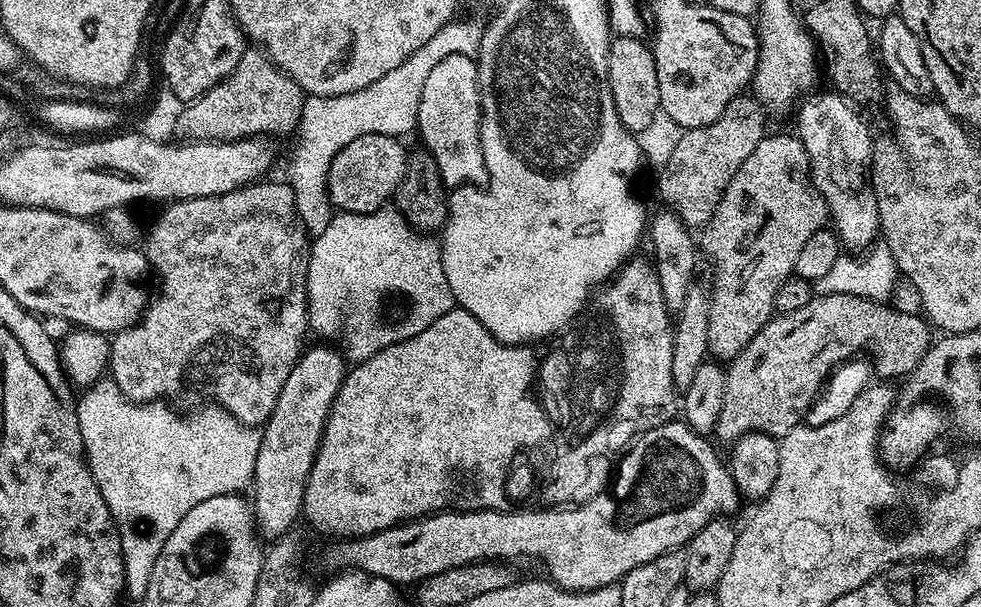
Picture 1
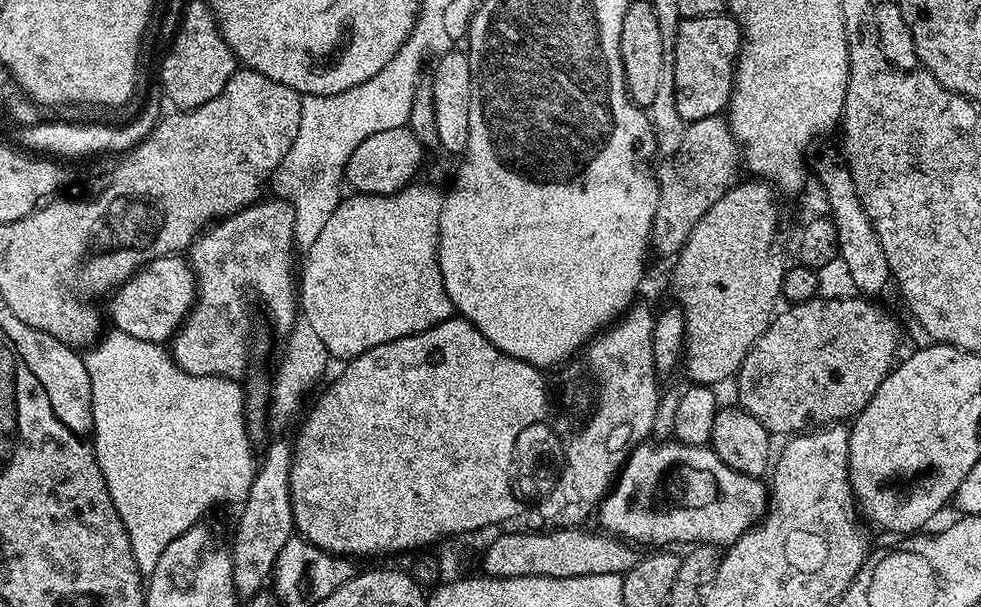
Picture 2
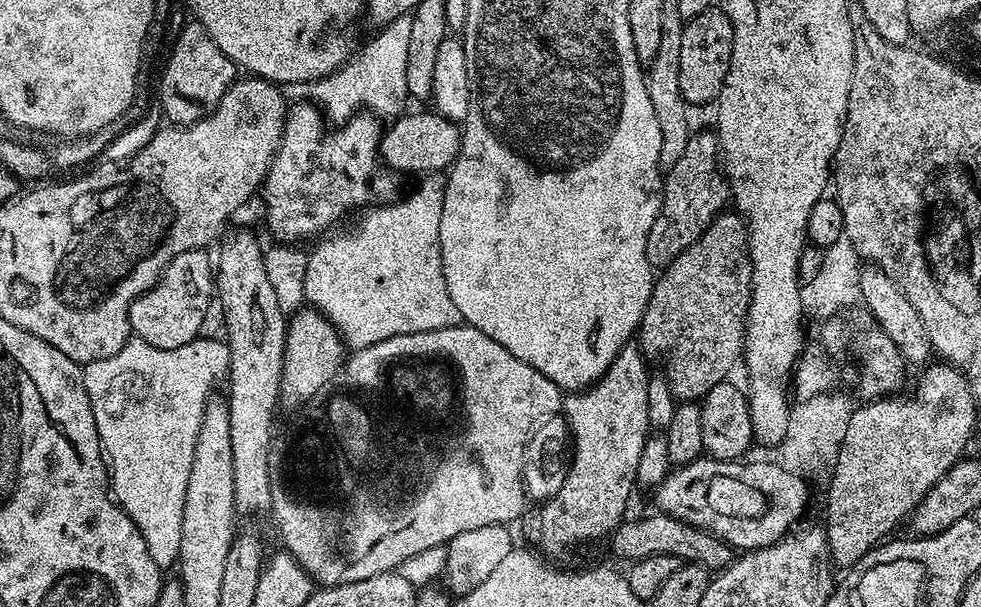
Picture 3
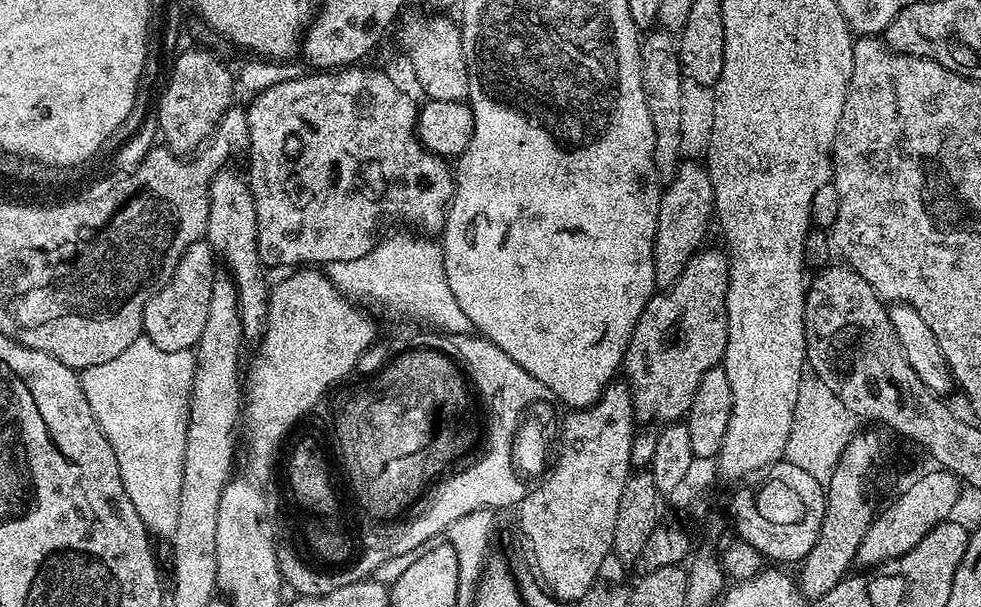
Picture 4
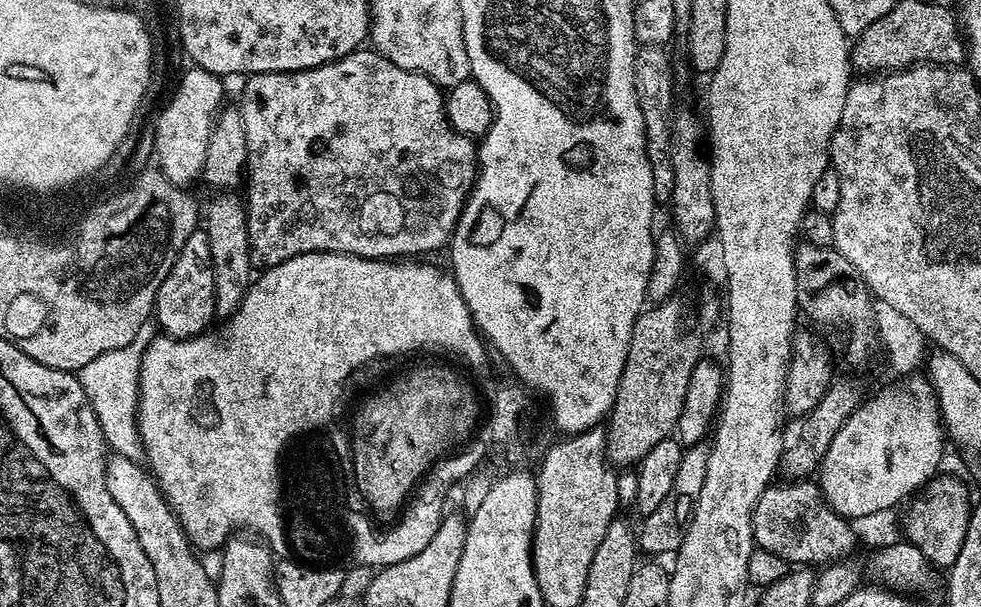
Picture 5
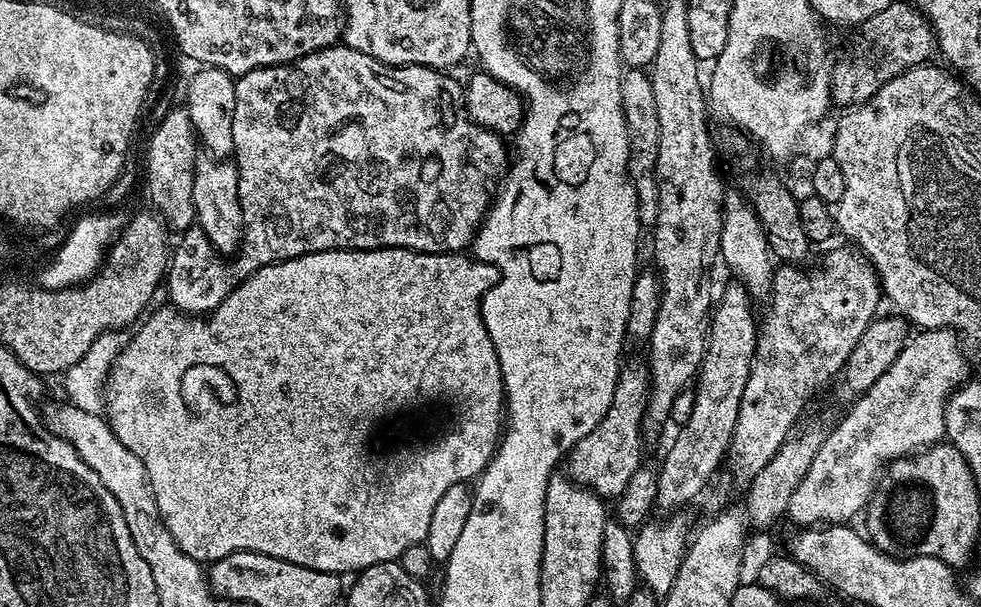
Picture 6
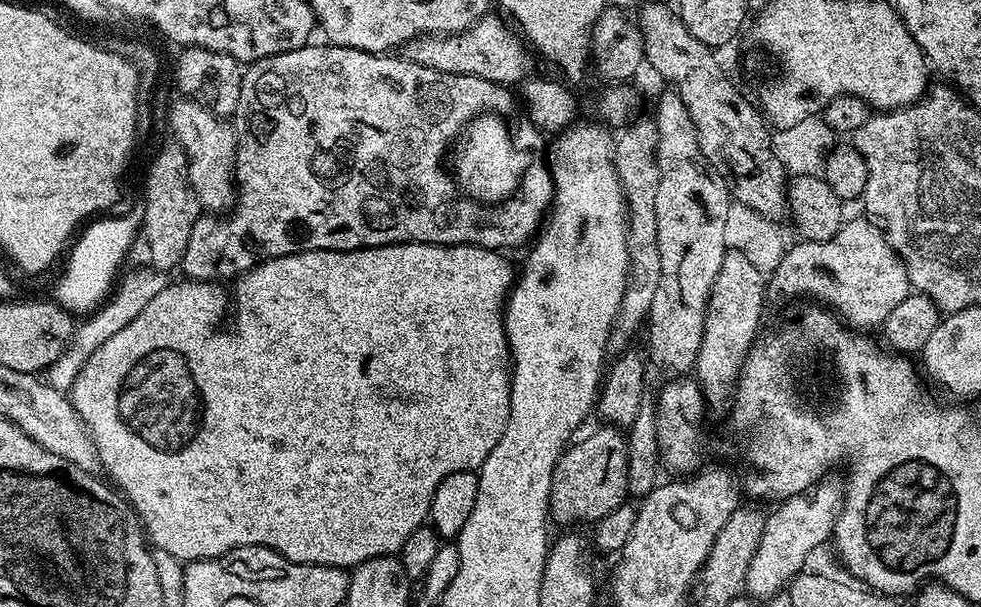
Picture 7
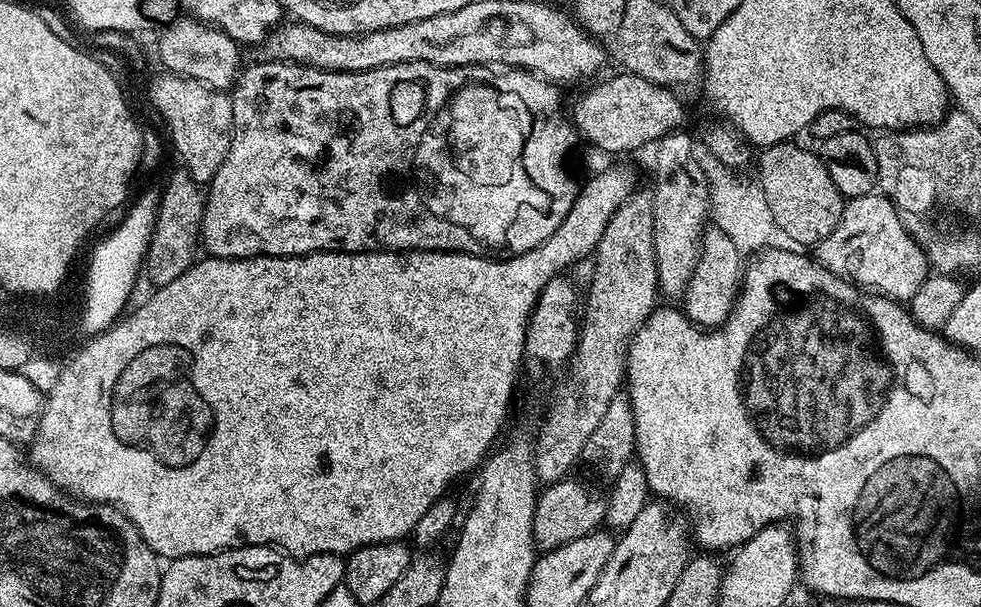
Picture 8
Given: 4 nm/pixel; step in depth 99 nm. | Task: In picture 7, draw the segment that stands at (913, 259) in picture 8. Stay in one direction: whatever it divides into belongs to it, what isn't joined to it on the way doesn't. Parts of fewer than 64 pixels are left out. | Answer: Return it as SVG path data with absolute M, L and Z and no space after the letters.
M849 219L840 225L838 234L834 234L834 238L829 240L804 240L799 242L800 244L793 243L770 273L771 291L773 288L780 296L815 298L821 305L827 306L843 317L853 329L879 329L890 314L890 310L894 310L898 302L902 302L910 295L910 285L904 264L888 244L883 231L871 219L863 219Z

